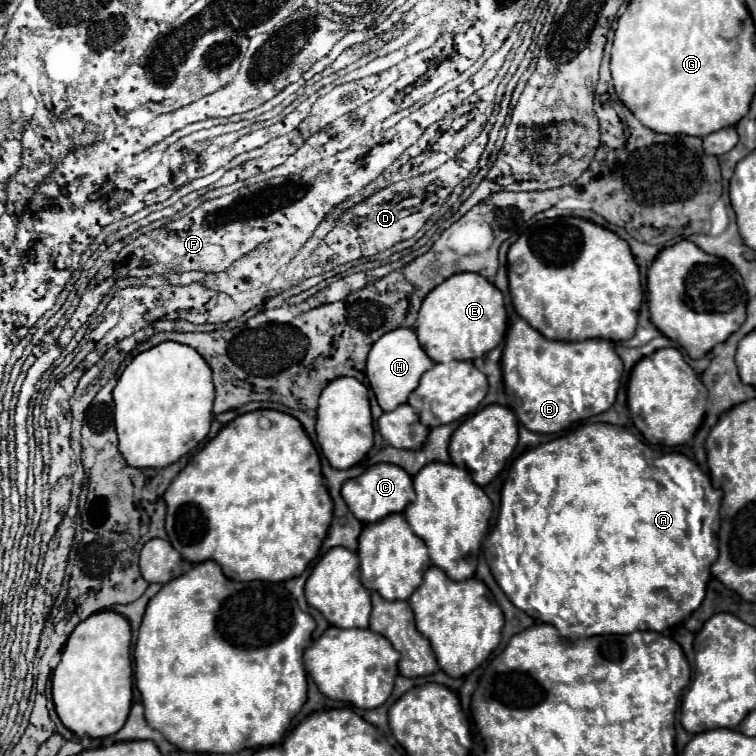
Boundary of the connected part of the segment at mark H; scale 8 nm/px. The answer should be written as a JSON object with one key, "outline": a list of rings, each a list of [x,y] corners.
{"outline":[[[398,327],[394,331],[388,331],[388,335],[382,335],[368,353],[368,365],[366,375],[370,379],[370,387],[378,399],[378,405],[382,411],[392,411],[400,403],[408,401],[408,395],[418,387],[420,377],[434,365],[434,361],[426,355],[426,351],[420,347],[414,329]]]}

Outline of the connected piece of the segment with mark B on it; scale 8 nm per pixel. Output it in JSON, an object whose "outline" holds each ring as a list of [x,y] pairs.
{"outline":[[[516,319],[502,353],[502,373],[508,407],[534,433],[558,433],[572,423],[612,407],[622,377],[622,359],[606,339],[550,341],[524,319]]]}

